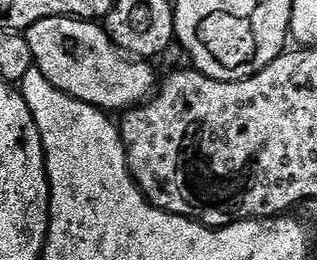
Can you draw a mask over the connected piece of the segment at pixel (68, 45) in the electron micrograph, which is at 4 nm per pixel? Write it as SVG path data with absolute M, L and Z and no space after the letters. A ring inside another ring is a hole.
M50 18L37 20L25 31L29 52L33 52L34 69L41 71L45 80L53 84L70 98L81 100L90 106L97 106L104 112L126 111L140 105L152 97L157 86L157 77L151 70L135 70L136 63L120 50L119 45L108 36L106 29L98 21L82 22L76 18Z

